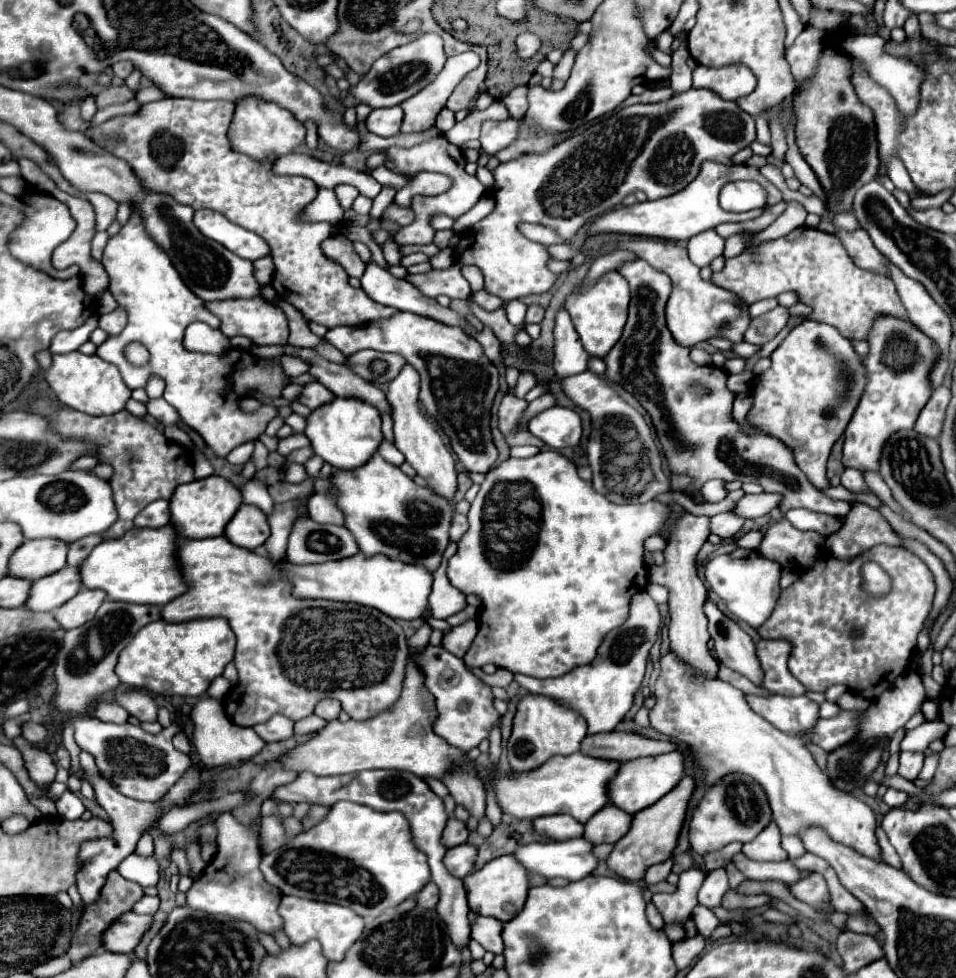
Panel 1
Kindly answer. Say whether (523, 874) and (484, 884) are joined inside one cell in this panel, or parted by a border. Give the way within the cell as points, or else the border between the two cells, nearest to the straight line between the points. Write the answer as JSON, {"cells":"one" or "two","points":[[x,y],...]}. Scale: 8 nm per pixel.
{"cells":"one","points":[[505,883]]}

